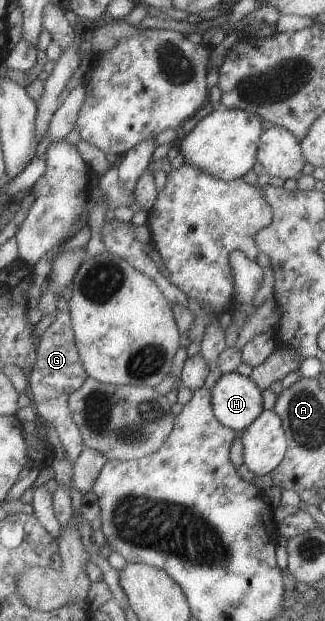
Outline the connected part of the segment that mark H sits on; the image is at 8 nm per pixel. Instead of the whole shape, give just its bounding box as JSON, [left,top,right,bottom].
[210,372,263,430]

